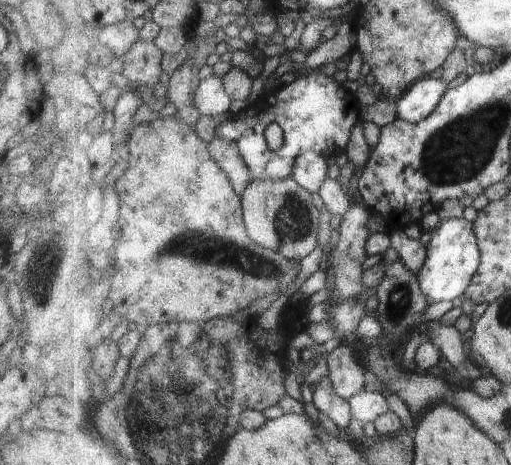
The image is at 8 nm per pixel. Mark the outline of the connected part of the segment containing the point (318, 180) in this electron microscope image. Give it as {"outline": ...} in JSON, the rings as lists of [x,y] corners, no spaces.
{"outline":[[[307,151],[299,155],[295,163],[295,179],[311,193],[320,193],[323,183],[329,177],[329,163],[317,151]]]}

